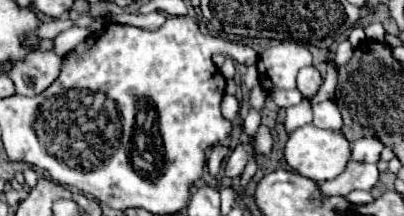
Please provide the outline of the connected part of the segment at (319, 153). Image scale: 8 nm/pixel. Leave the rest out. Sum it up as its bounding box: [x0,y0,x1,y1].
[284,124,350,182]

